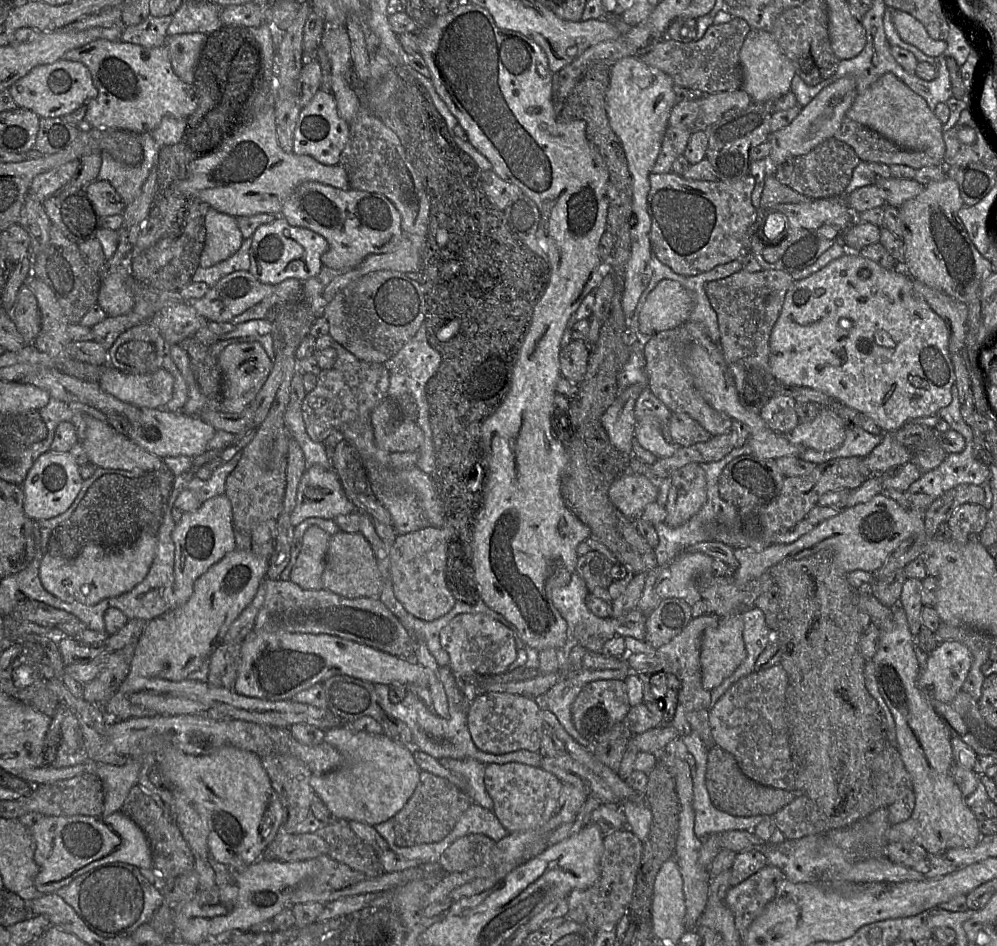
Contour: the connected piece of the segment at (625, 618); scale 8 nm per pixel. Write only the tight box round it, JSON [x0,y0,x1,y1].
[552,571,647,668]

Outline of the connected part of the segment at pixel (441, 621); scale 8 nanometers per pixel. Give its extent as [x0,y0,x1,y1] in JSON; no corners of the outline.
[406,599,526,667]

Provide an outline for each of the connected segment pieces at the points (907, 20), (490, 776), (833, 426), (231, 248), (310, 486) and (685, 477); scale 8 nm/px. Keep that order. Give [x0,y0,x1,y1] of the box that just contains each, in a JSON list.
[[891,8,947,57],[484,762,563,833],[784,407,846,451],[199,207,243,268],[291,466,356,527],[664,463,706,527]]

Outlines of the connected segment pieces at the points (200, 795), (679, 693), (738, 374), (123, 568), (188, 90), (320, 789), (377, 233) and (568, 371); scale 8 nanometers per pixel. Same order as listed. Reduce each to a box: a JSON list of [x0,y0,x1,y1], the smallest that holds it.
[[154,745,284,870],[639,614,720,736],[704,269,793,413],[40,533,157,605],[63,39,198,133],[310,724,421,826],[280,182,402,270],[559,340,591,384]]

